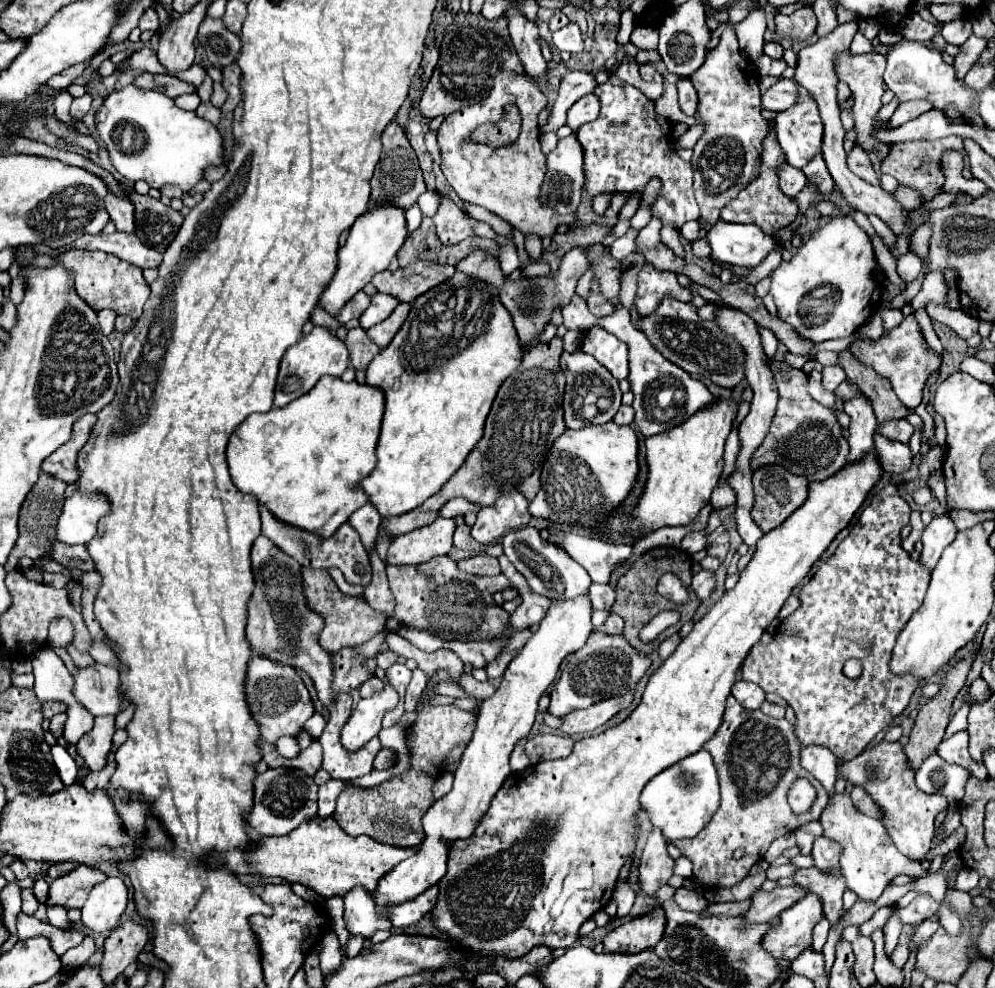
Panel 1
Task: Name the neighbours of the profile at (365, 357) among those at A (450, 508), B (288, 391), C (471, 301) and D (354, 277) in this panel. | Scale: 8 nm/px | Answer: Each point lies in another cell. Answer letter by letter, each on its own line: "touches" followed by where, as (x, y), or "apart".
A: apart
B: touches (348, 352)
C: touches (373, 359)
D: apart

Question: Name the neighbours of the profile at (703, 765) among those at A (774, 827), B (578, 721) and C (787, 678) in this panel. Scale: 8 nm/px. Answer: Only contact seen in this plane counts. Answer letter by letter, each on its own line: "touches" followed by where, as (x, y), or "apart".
A: touches (719, 792)
B: apart
C: apart

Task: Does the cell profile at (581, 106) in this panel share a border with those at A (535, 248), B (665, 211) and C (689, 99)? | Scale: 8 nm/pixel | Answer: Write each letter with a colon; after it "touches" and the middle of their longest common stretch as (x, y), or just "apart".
A: apart
B: touches (597, 117)
C: apart

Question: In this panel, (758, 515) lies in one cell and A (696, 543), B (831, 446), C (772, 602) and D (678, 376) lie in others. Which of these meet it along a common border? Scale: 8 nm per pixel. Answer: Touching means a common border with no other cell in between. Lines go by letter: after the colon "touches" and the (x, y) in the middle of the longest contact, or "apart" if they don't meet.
A: apart
B: touches (785, 468)
C: touches (792, 512)
D: apart

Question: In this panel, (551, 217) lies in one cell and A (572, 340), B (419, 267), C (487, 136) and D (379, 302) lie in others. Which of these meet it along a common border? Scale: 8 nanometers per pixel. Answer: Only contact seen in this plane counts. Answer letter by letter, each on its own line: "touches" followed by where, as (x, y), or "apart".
A: apart
B: apart
C: touches (495, 123)
D: apart

